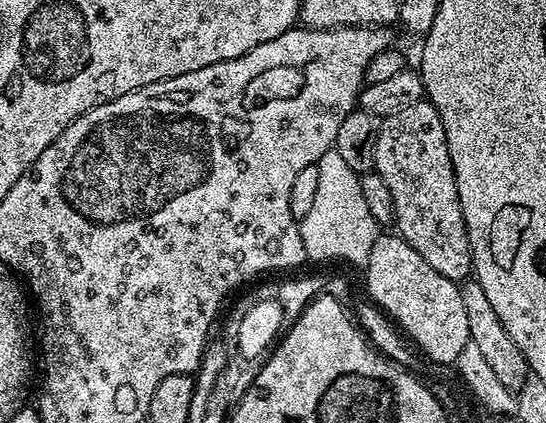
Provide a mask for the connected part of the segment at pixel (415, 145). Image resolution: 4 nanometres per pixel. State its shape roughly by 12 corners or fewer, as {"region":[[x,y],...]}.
{"region":[[383,118],[374,172],[398,236],[456,283],[473,273],[443,120]]}

